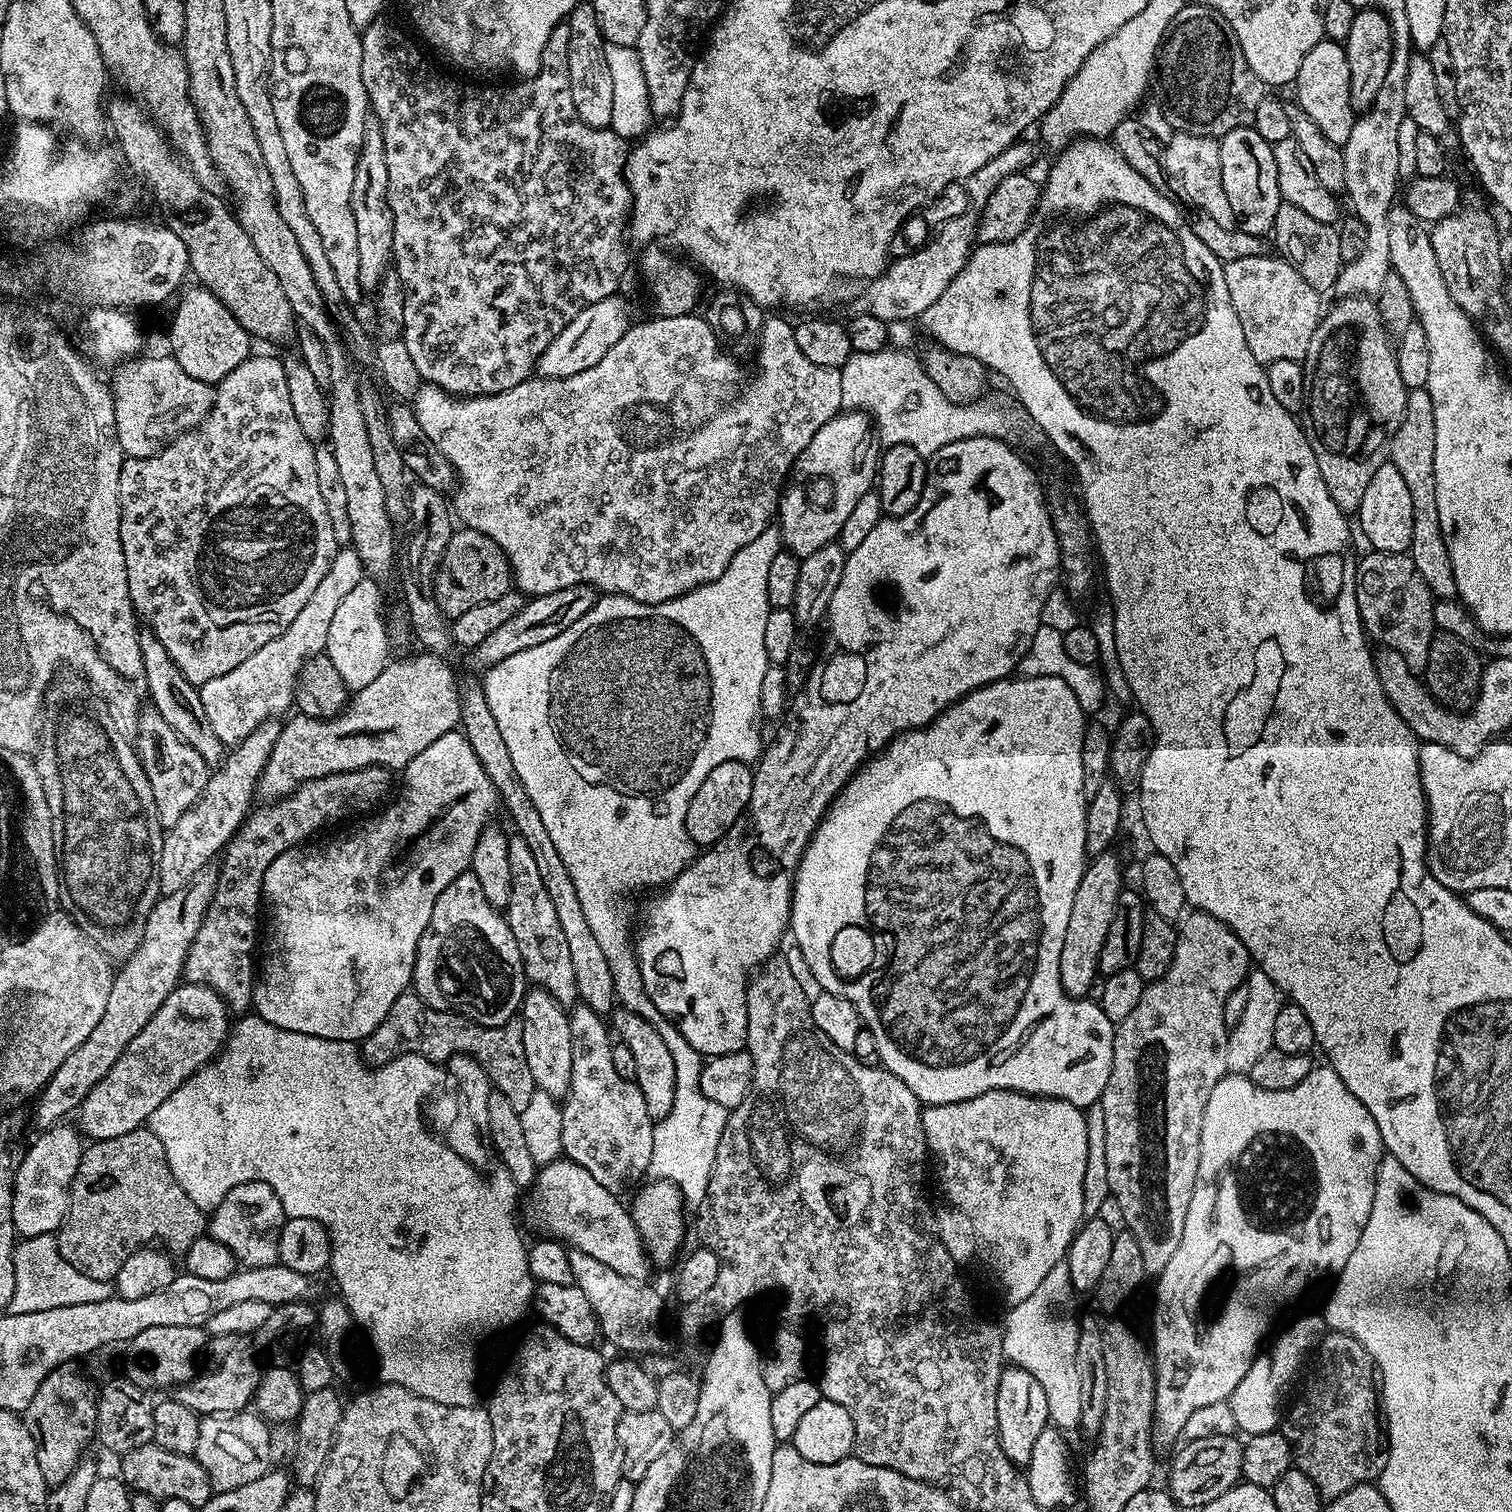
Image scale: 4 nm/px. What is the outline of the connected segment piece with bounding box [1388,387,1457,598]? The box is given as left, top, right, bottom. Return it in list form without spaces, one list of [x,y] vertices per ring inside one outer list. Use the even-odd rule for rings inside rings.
[[[1427,387],[1413,388],[1406,398],[1404,417],[1398,430],[1388,443],[1390,463],[1398,466],[1406,487],[1410,490],[1410,502],[1414,502],[1414,534],[1410,555],[1422,582],[1432,591],[1433,597],[1457,595],[1454,570],[1450,566],[1450,554],[1442,538],[1442,522],[1438,522],[1438,502],[1434,494],[1434,402]]]

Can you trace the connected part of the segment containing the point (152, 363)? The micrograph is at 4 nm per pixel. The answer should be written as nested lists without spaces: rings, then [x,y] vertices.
[[[171,354],[144,356],[123,361],[122,443],[125,457],[137,460],[153,455],[148,436],[159,442],[199,425],[212,409],[213,385],[190,378]]]

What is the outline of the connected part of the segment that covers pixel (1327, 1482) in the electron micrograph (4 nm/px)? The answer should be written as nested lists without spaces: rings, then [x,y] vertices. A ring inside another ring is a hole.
[[[1329,1331],[1327,1335],[1323,1337],[1319,1341],[1318,1344],[1318,1353],[1320,1352],[1320,1357],[1316,1360],[1316,1373],[1312,1376],[1312,1381],[1309,1382],[1308,1385],[1304,1388],[1304,1393],[1300,1396],[1300,1401],[1297,1402],[1296,1405],[1293,1406],[1292,1409],[1287,1409],[1286,1415],[1283,1417],[1282,1420],[1282,1431],[1284,1433],[1284,1437],[1286,1438],[1286,1442],[1290,1442],[1290,1446],[1292,1447],[1292,1459],[1294,1461],[1295,1467],[1298,1467],[1302,1470],[1302,1474],[1306,1474],[1306,1478],[1310,1478],[1310,1482],[1314,1482],[1314,1486],[1320,1492],[1321,1497],[1325,1501],[1333,1500],[1334,1498],[1338,1498],[1342,1494],[1346,1494],[1346,1490],[1354,1490],[1354,1486],[1358,1486],[1359,1484],[1370,1484],[1376,1481],[1379,1481],[1380,1475],[1382,1474],[1382,1470],[1386,1466],[1386,1458],[1388,1457],[1388,1441],[1386,1439],[1386,1432],[1385,1429],[1382,1427],[1382,1416],[1381,1413],[1378,1411],[1378,1369],[1376,1367],[1376,1363],[1374,1362],[1374,1358],[1370,1358],[1370,1354],[1365,1348],[1355,1340],[1352,1336],[1345,1336],[1343,1332],[1333,1332]]]

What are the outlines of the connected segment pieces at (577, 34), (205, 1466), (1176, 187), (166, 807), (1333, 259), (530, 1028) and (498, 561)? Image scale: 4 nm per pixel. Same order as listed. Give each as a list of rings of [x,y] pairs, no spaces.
[[[577,3],[566,23],[570,30],[570,94],[574,94],[574,106],[582,120],[590,126],[608,128],[610,109],[614,103],[614,85],[610,79],[610,66],[606,66],[606,41],[596,21],[596,11],[591,3]]]
[[[252,1410],[200,1416],[198,1446],[194,1455],[216,1492],[238,1490],[238,1486],[255,1482],[273,1467],[272,1432],[268,1428],[271,1428],[269,1423]]]
[[[1176,132],[1163,145],[1164,180],[1177,201],[1185,200],[1197,208],[1197,213],[1214,218],[1224,229],[1237,227],[1234,212],[1222,186],[1222,167],[1219,157],[1220,141],[1215,136],[1199,136]]]
[[[147,711],[138,716],[138,735],[134,740],[134,751],[140,757],[140,767],[143,768],[148,779],[158,822],[161,829],[167,830],[173,828],[178,820],[182,818],[182,814],[186,814],[186,810],[190,810],[190,806],[194,806],[194,802],[200,797],[202,790],[209,787],[208,772],[210,772],[210,766],[198,754],[198,750],[194,750],[194,746],[186,743],[170,726],[170,722],[166,722],[166,718],[162,718],[160,712]]]
[[[1281,203],[1270,236],[1276,239],[1275,251],[1292,263],[1294,270],[1298,270],[1298,274],[1310,282],[1313,290],[1327,294],[1335,289],[1338,274],[1346,263],[1346,255],[1340,249],[1340,236],[1336,230],[1333,225],[1318,222],[1318,218],[1310,218],[1310,214],[1298,210],[1298,206]]]
[[[532,986],[524,993],[524,1003],[520,1006],[518,1016],[522,1026],[522,1044],[526,1050],[526,1066],[530,1066],[530,1078],[534,1078],[537,1089],[550,1096],[567,1096],[574,1050],[565,1005],[560,1004],[546,990]]]
[[[460,526],[452,533],[449,544],[440,560],[435,577],[438,606],[448,618],[466,614],[482,602],[494,602],[502,594],[513,591],[512,567],[504,551],[486,534],[467,526]]]

